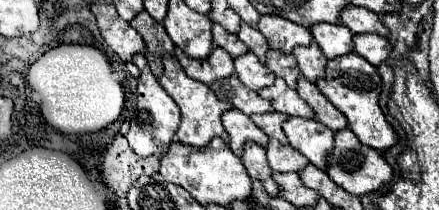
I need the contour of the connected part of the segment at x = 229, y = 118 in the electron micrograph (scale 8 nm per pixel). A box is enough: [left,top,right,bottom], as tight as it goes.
[222,109,268,157]

